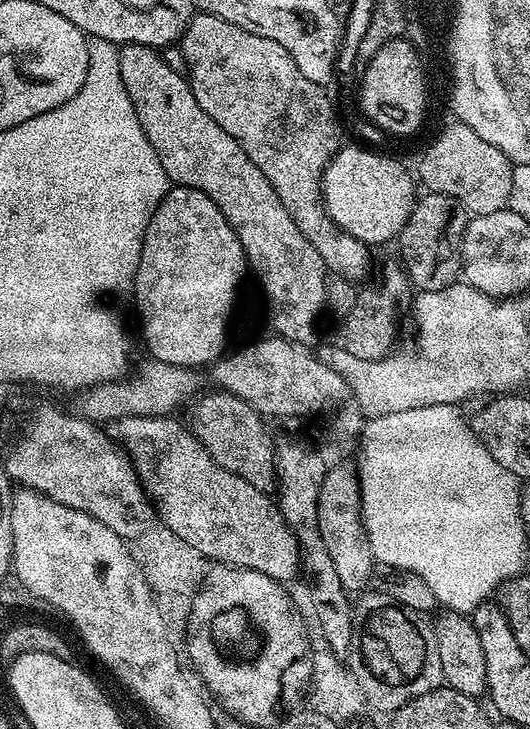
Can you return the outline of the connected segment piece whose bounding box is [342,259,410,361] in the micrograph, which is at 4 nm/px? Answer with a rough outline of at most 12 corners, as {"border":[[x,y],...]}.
{"border":[[386,261],[382,288],[361,289],[342,318],[342,346],[356,358],[388,354],[400,302],[401,263]]}

